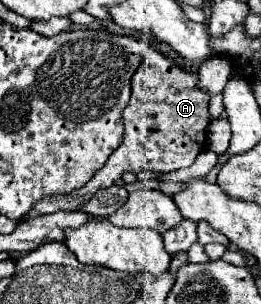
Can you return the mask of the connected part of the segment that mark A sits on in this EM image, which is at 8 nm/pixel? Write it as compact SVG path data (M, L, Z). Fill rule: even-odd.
M149 48L141 60L141 66L131 78L131 100L129 106L123 110L125 134L121 146L109 156L107 164L95 172L95 176L69 196L47 196L33 210L27 218L35 218L41 214L53 214L59 210L79 210L85 206L97 190L105 190L113 186L125 172L173 172L179 168L187 168L193 164L199 152L207 146L207 124L209 124L209 96L197 88L197 74L183 72L173 62L169 62L161 52Z

